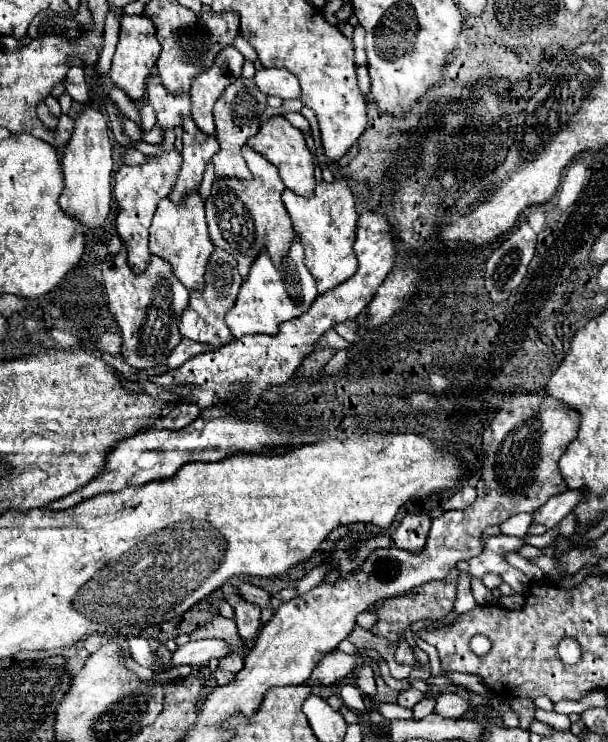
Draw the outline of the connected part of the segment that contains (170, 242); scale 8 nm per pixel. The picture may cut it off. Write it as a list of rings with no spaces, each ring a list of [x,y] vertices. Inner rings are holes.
[[[191,191],[183,195],[183,199],[173,201],[171,197],[163,197],[159,203],[151,229],[149,229],[149,249],[151,253],[167,259],[173,265],[173,271],[177,279],[189,287],[199,289],[203,287],[203,275],[205,265],[209,261],[209,255],[213,253],[213,241],[209,237],[207,229],[207,217],[205,217],[205,201],[199,195],[199,191]]]

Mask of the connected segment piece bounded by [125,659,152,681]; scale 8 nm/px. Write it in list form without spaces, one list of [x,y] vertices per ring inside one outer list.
[[[129,659],[129,661],[125,661],[125,665],[127,665],[127,669],[131,671],[131,673],[136,674],[141,680],[147,681],[152,676],[152,671],[149,668],[143,667],[133,661],[133,659]]]

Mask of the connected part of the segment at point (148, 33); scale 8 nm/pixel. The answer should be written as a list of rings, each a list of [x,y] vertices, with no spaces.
[[[123,15],[121,19],[121,31],[119,31],[119,43],[113,55],[111,63],[111,83],[123,89],[131,99],[141,99],[145,93],[145,81],[153,73],[153,67],[159,59],[161,45],[155,37],[155,25],[147,15]]]

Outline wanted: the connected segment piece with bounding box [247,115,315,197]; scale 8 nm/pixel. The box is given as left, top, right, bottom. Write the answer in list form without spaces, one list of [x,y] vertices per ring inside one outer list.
[[[283,115],[269,117],[261,125],[259,133],[247,141],[247,145],[251,145],[251,149],[259,151],[261,155],[265,155],[279,169],[279,177],[283,179],[287,189],[291,189],[291,191],[295,191],[303,197],[313,193],[313,189],[315,189],[315,177],[313,177],[315,163],[313,163],[311,151],[307,147],[307,141],[305,141],[303,133],[299,129],[295,129]]]

